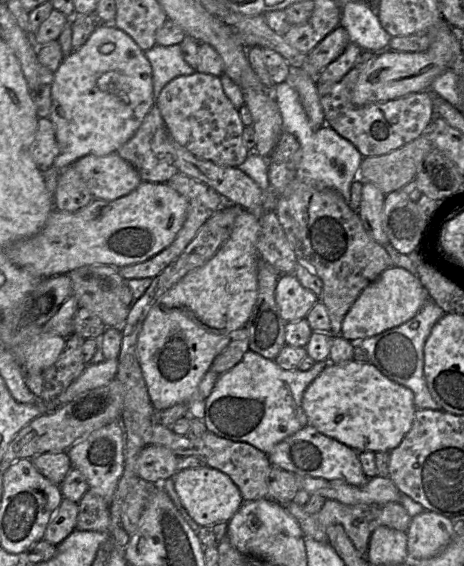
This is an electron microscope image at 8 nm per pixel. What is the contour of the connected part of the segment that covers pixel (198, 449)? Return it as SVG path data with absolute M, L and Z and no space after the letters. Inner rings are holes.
M153 422L144 433L144 441L148 445L161 445L168 448L177 457L198 456L202 457L208 467L217 469L228 475L238 487L243 502L269 498L267 476L272 467L268 455L254 446L219 437L209 431L201 437L189 439L186 435L175 434L171 428Z

